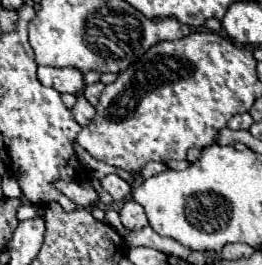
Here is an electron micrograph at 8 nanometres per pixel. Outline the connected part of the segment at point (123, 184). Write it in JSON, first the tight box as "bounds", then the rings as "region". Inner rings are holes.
{"bounds":[101,173,131,201],"region":[[[111,173],[111,175],[105,175],[101,179],[101,187],[115,199],[115,201],[123,201],[129,193],[131,193],[131,185],[127,181],[123,181],[119,175]]]}

